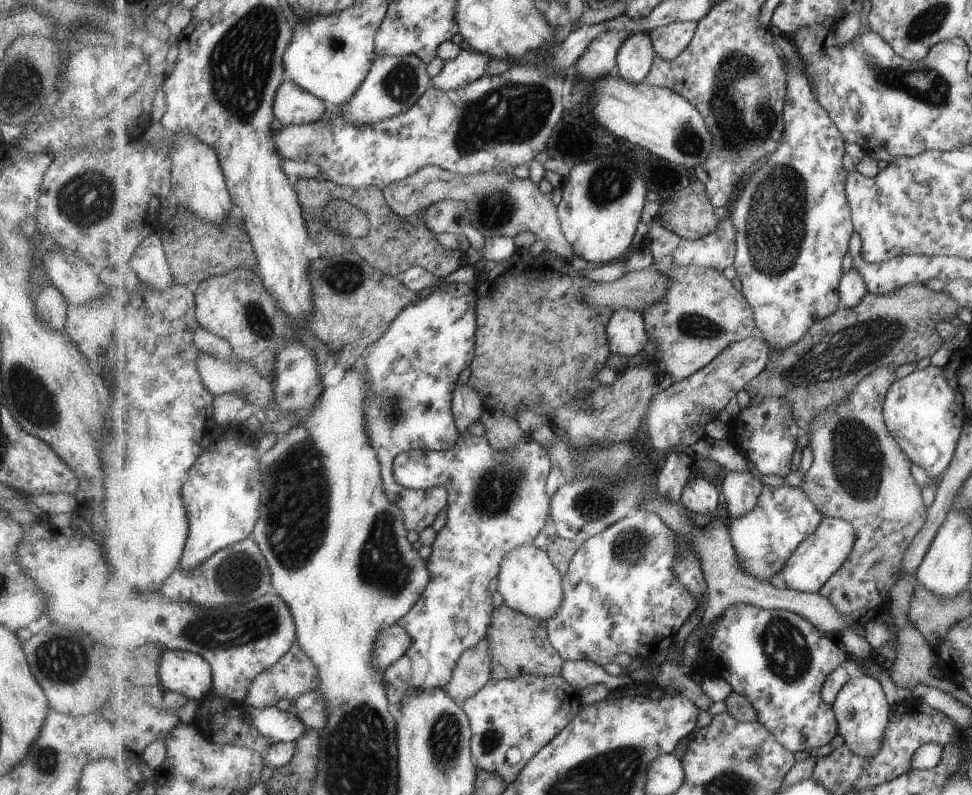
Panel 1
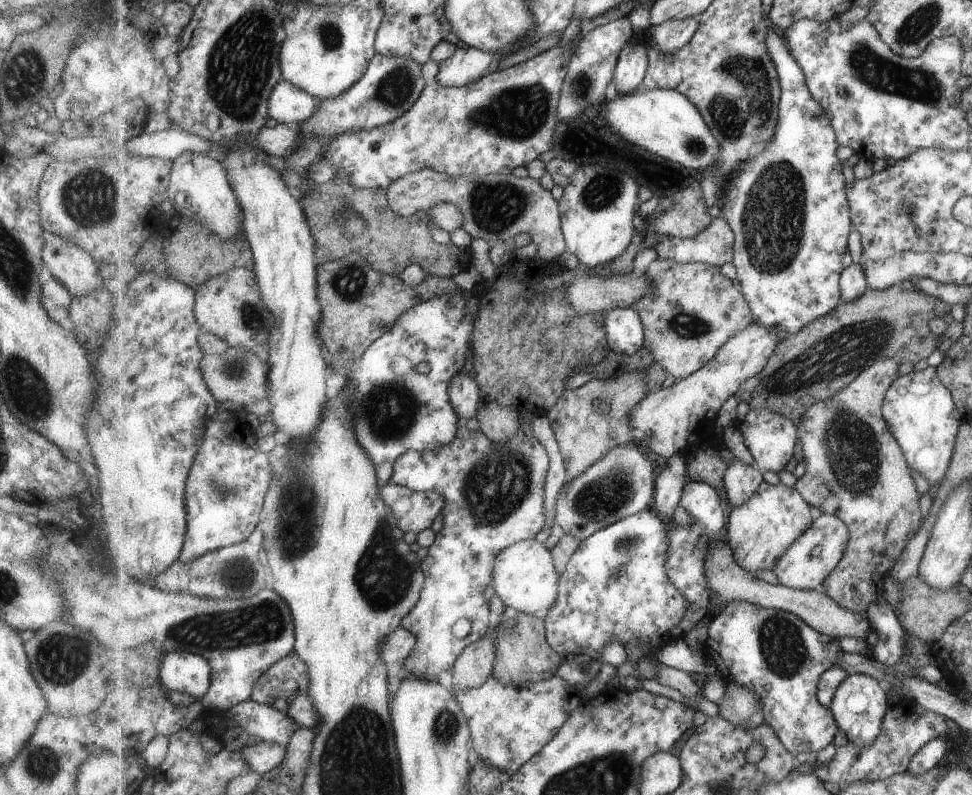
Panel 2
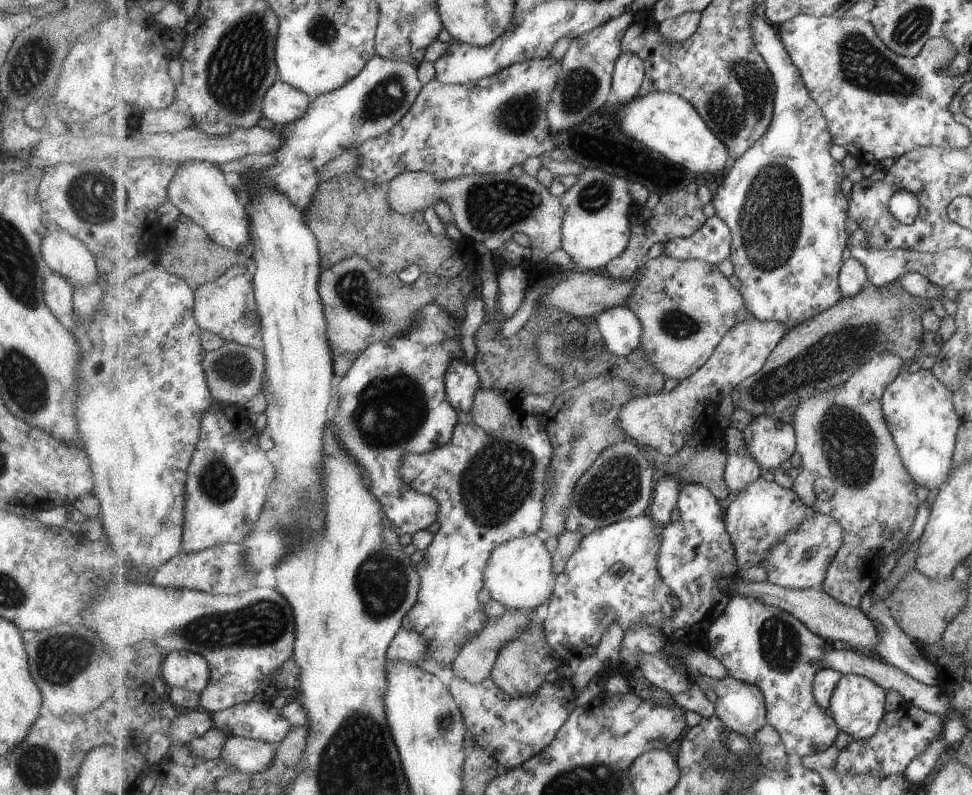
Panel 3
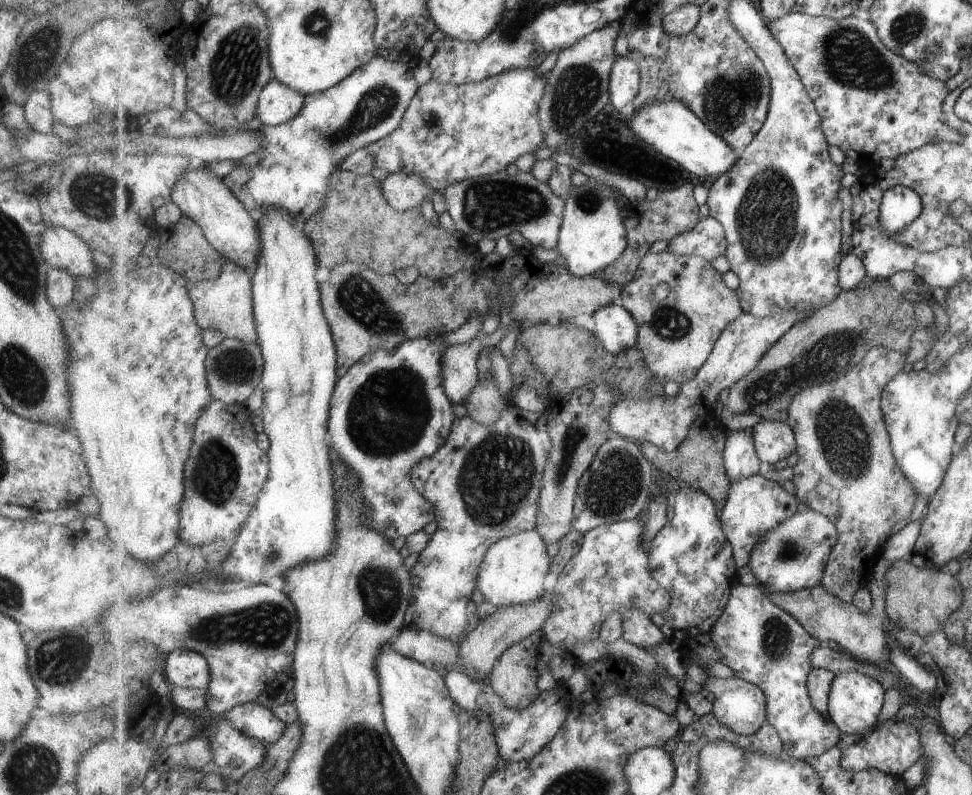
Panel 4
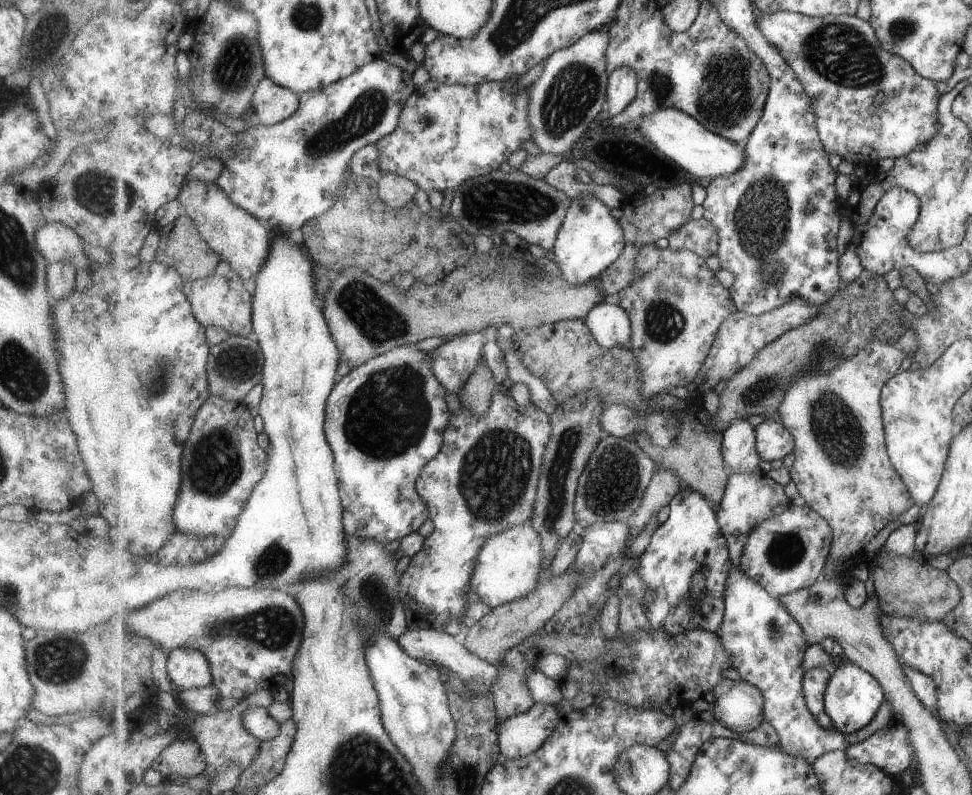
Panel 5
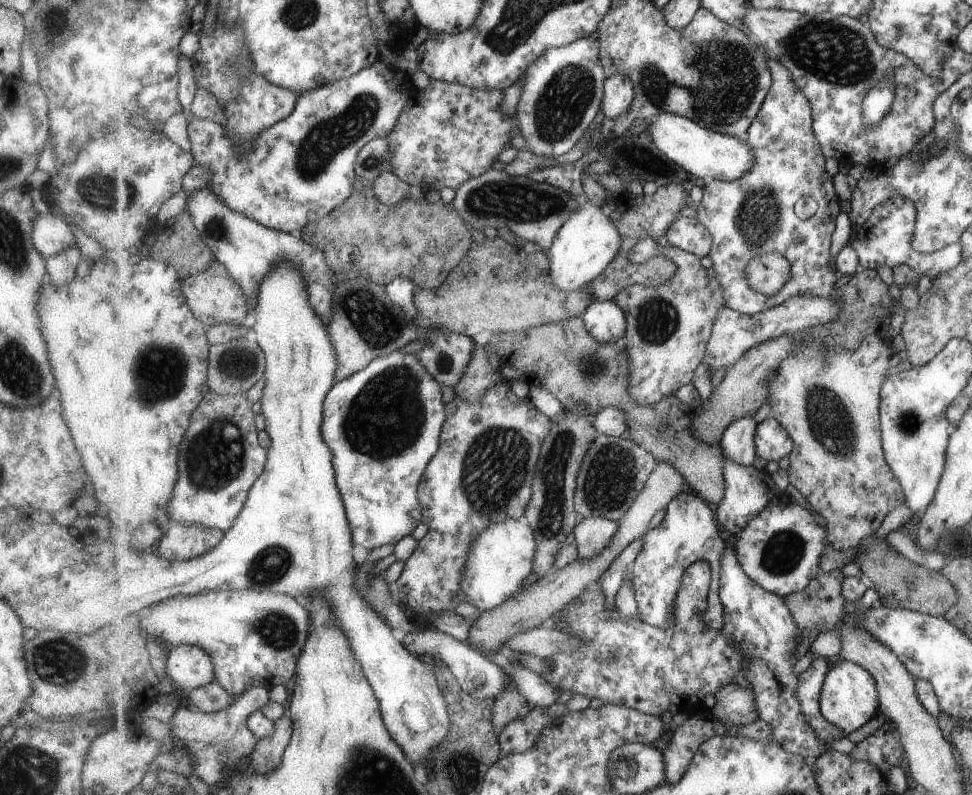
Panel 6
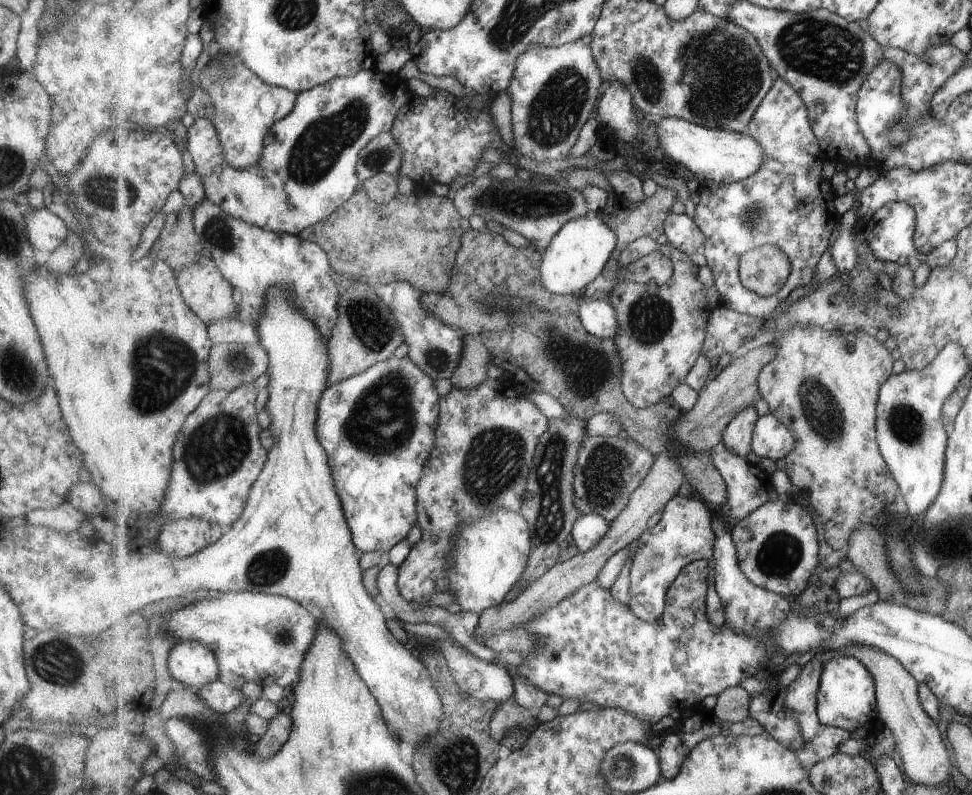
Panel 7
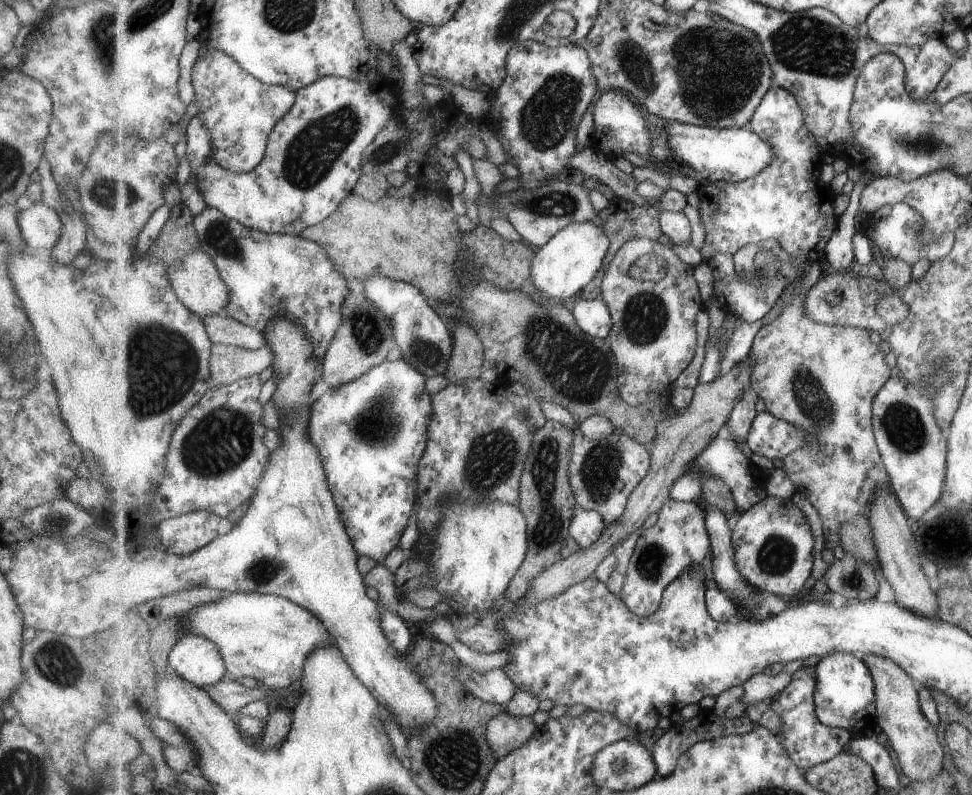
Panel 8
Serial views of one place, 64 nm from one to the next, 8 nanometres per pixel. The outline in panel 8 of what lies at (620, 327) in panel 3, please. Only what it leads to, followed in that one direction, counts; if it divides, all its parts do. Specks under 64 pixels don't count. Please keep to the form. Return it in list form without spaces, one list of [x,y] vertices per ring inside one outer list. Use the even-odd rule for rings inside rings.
[[[580,298],[572,311],[580,327],[593,338],[607,339],[612,333],[612,312],[603,299]]]

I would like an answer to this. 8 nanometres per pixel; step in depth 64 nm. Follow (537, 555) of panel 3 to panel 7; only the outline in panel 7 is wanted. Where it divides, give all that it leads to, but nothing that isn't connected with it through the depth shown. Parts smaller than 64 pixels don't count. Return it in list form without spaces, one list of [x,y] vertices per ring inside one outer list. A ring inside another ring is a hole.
[[[501,509],[464,525],[455,537],[454,552],[450,555],[450,579],[456,592],[457,604],[465,611],[481,614],[505,602],[505,596],[520,581],[528,569],[533,550],[529,521],[520,512]]]

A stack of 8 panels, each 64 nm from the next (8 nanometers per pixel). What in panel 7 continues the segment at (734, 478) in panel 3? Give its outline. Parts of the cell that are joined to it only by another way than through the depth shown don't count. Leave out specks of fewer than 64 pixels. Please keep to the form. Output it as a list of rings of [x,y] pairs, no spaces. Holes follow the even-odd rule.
[[[754,405],[744,409],[725,429],[721,444],[725,445],[726,449],[741,456],[741,458],[753,461],[754,450],[752,442],[754,441],[758,418]]]

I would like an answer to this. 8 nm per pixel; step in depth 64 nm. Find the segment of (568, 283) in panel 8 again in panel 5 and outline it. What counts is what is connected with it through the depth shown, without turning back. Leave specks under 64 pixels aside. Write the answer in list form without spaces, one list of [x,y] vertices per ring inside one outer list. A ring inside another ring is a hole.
[[[584,192],[572,200],[561,225],[552,257],[559,264],[566,281],[576,286],[588,283],[607,270],[624,253],[626,246],[624,228],[617,212],[595,194]]]

